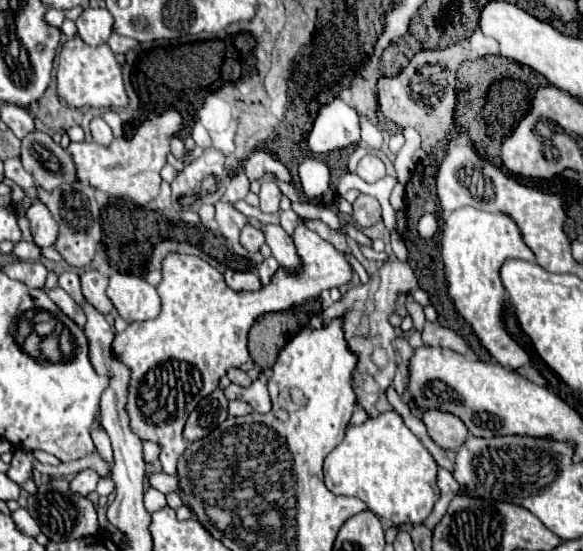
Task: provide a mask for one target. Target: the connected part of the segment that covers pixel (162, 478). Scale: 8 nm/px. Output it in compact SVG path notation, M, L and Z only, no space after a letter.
M155 473L155 475L151 475L149 483L151 483L151 487L159 489L159 491L165 493L165 495L167 495L167 493L179 493L179 495L181 495L179 479L177 479L177 477L169 477L169 475L165 475L165 473Z

